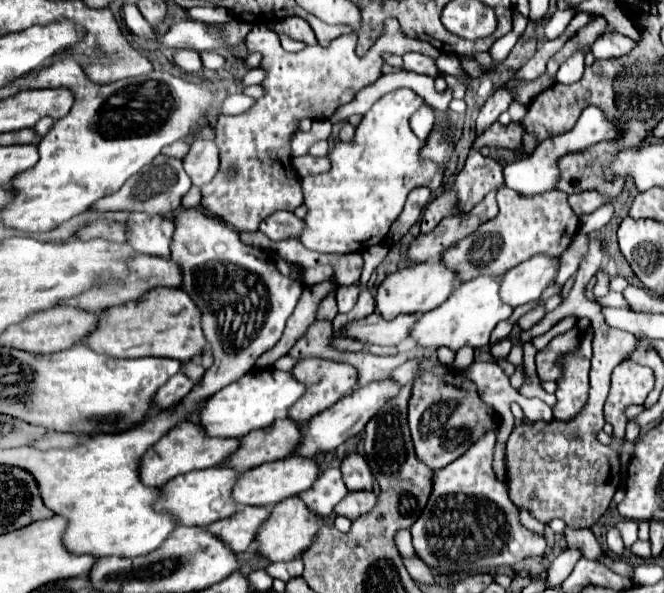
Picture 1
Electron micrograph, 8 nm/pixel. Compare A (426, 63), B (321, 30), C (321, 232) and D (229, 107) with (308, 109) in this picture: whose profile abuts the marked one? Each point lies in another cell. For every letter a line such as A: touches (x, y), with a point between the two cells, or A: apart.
A: touches (420, 53)
B: touches (334, 39)
C: touches (301, 190)
D: touches (239, 113)

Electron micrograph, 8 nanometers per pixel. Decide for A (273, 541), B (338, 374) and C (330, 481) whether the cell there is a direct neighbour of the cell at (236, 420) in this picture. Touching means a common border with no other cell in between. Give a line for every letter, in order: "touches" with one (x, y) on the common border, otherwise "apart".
A: apart
B: touches (304, 392)
C: apart

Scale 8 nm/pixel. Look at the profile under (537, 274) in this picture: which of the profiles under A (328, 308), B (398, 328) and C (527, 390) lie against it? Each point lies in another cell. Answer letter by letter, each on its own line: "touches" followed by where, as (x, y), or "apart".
A: apart
B: apart
C: apart

